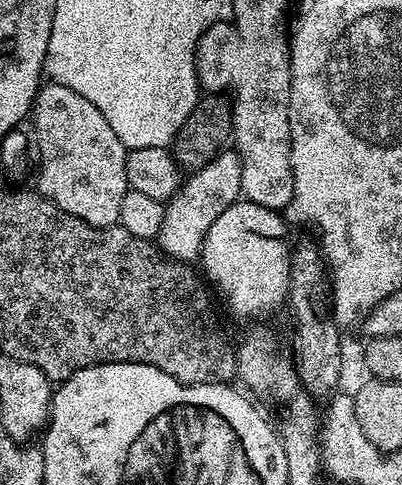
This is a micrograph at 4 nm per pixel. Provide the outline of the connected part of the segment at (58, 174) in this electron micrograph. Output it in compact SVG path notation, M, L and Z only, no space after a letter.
M49 80L37 91L31 111L32 122L35 150L41 153L41 171L35 183L39 193L63 208L63 212L71 212L71 216L87 224L118 225L123 196L129 190L129 151L123 140L115 136L111 124L103 120L103 112L99 112L91 100L83 100L79 92L71 92L71 88Z

